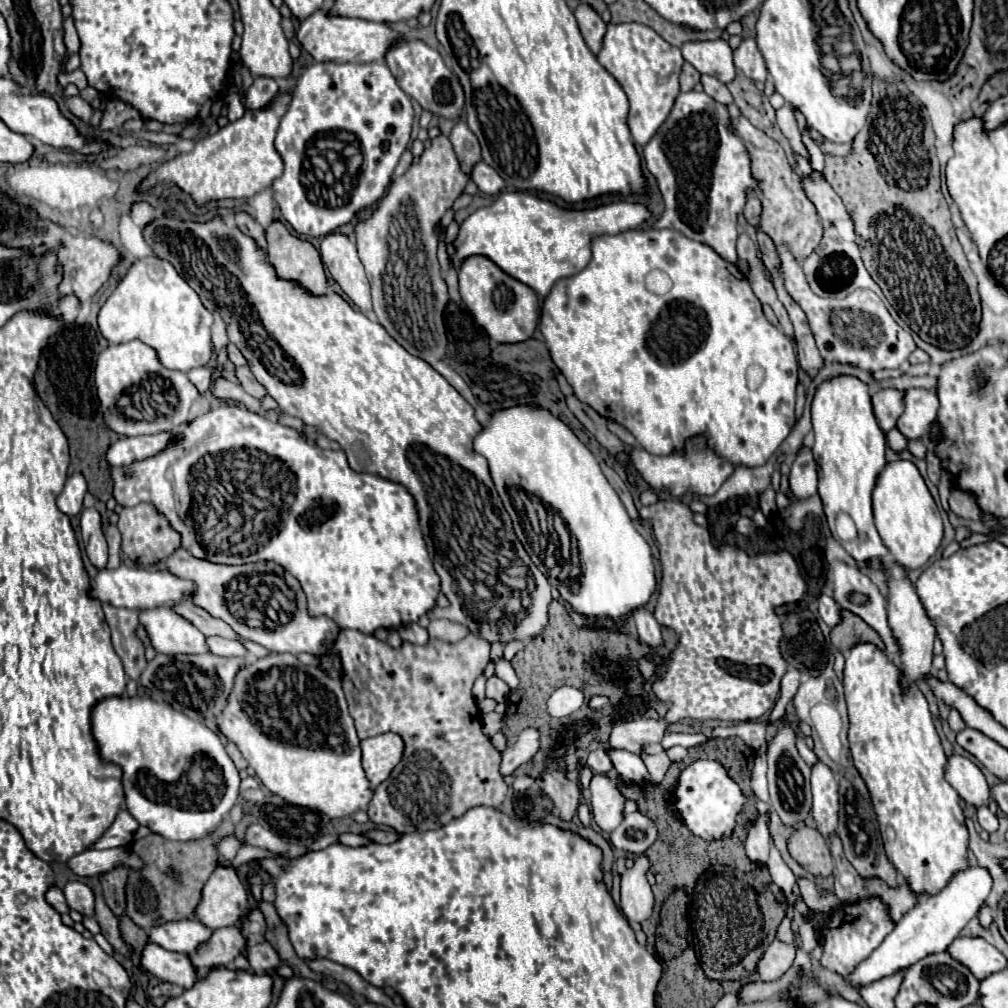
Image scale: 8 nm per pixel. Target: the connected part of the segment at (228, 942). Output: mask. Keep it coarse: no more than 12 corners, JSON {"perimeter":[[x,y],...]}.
{"perimeter":[[241,926],[215,930],[191,956],[197,968],[233,964],[245,954]]}

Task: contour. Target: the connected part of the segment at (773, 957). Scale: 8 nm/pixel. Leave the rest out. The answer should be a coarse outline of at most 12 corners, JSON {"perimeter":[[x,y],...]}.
{"perimeter":[[785,902],[795,938],[775,940],[759,964],[763,982],[779,980],[801,948],[795,906]]}

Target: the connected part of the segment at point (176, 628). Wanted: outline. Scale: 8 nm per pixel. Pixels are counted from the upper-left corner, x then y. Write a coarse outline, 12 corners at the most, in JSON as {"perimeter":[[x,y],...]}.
{"perimeter":[[169,608],[141,610],[159,654],[207,654],[205,636]]}

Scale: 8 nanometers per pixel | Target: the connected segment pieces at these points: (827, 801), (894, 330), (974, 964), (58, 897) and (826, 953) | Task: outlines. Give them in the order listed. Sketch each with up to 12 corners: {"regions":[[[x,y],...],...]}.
{"regions":[[[811,768],[813,818],[821,834],[837,826],[839,794],[833,770]],[[777,244],[777,272],[827,362],[877,372],[917,348],[873,290],[817,296]],[[955,938],[947,952],[977,980],[1007,968],[983,938]],[[53,886],[47,902],[61,912],[69,912],[63,892]],[[879,900],[839,906],[821,964],[841,976],[893,930]]]}

